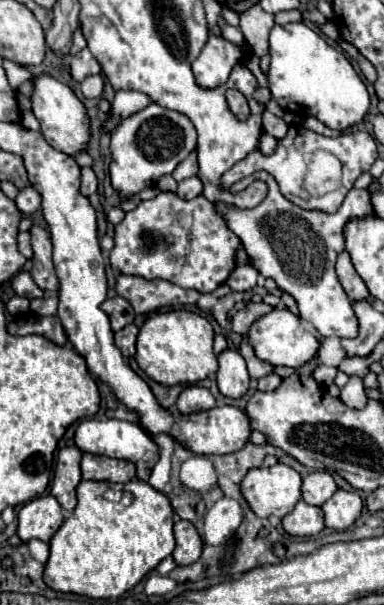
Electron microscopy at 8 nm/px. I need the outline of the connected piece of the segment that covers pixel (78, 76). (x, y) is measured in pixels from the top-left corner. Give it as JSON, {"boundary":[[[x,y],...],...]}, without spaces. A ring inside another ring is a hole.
{"boundary":[[[83,48],[79,54],[73,56],[71,60],[71,76],[77,80],[77,82],[83,82],[87,76],[91,74],[101,74],[101,66],[99,62],[95,60],[95,56]]]}

